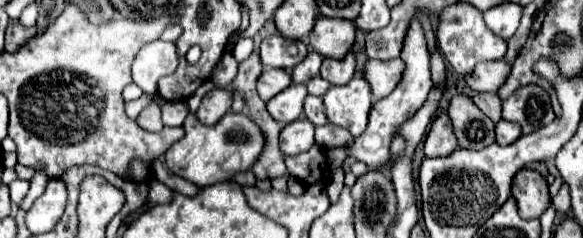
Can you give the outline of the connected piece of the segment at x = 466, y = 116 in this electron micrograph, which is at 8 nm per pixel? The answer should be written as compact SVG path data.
M454 95L448 107L448 115L462 149L484 149L496 141L494 123L472 103L468 95Z

